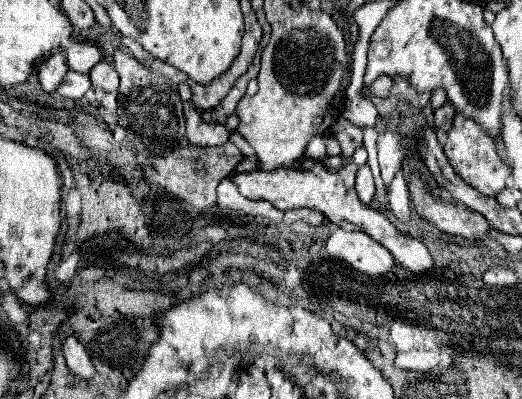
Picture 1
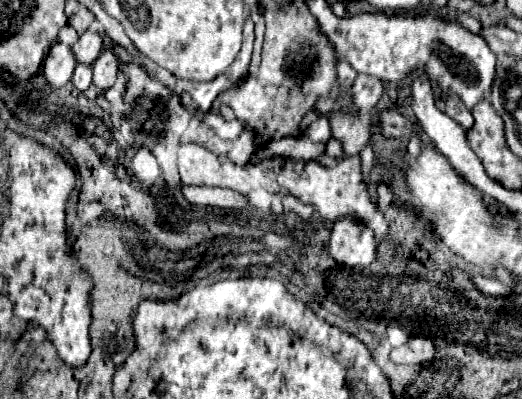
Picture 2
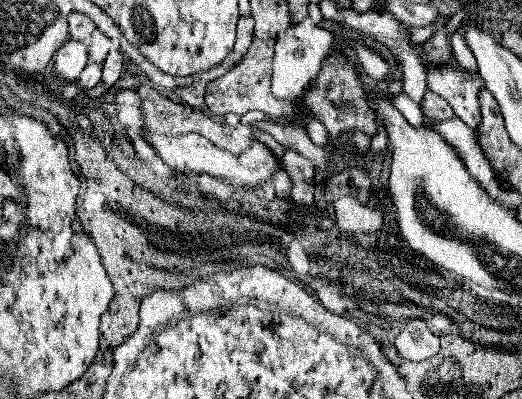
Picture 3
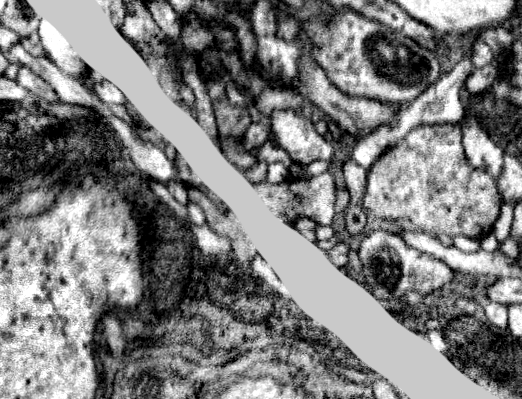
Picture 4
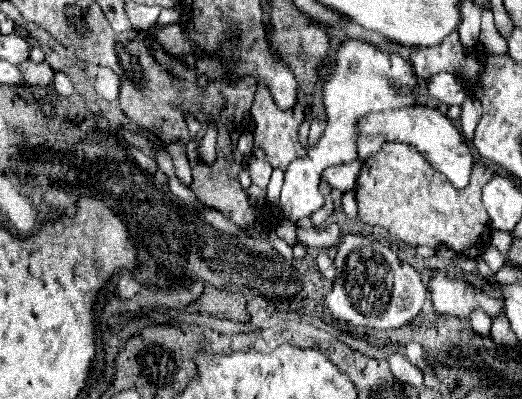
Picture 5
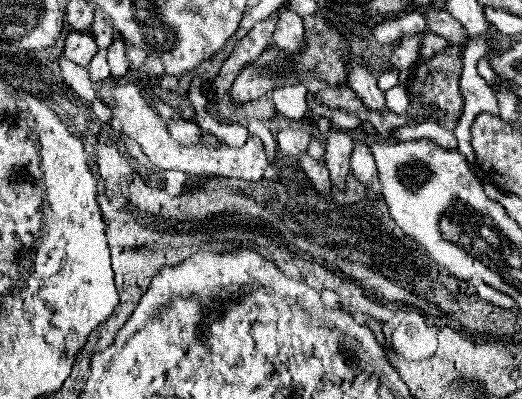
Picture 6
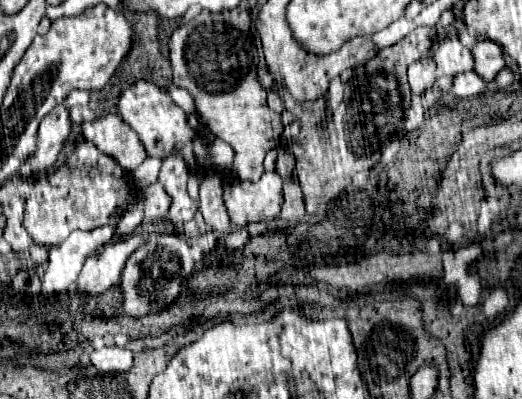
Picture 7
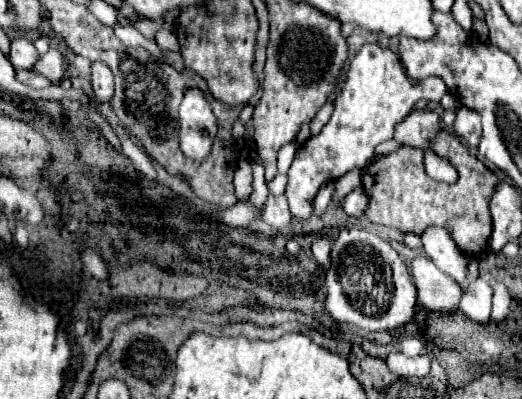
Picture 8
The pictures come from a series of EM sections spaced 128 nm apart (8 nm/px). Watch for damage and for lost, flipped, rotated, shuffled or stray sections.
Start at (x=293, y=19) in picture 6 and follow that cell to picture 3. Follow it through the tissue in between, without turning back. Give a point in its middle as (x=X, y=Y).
(x=299, y=53)

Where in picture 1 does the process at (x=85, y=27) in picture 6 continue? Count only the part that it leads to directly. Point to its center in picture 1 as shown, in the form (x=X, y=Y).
(x=81, y=14)

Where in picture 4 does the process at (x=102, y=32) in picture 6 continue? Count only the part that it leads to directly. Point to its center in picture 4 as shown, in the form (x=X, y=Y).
(x=0, y=91)

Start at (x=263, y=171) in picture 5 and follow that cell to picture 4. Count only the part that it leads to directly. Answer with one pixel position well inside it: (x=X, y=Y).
(x=277, y=173)

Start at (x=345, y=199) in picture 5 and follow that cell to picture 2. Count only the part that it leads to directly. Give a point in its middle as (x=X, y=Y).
(x=368, y=158)

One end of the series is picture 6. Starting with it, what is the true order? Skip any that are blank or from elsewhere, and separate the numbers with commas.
6, 3, 2, 1, 7, 8, 5, 4

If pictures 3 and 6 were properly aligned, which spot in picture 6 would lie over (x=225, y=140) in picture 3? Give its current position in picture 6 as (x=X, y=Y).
(x=230, y=148)

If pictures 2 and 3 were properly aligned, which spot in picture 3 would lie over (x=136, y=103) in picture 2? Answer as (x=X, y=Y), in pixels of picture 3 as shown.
(x=132, y=100)

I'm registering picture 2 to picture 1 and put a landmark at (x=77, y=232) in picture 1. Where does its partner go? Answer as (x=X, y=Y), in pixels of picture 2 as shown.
(x=74, y=222)

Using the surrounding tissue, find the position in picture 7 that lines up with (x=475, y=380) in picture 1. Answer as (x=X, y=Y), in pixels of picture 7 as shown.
(x=56, y=374)

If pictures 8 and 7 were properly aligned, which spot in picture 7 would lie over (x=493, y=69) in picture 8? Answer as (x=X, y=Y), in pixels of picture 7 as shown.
(x=28, y=69)

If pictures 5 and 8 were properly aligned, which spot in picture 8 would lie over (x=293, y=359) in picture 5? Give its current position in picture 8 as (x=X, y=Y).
(x=293, y=359)

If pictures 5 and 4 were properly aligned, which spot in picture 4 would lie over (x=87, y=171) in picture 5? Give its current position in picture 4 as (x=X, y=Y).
(x=81, y=177)

